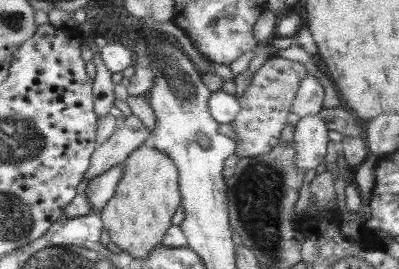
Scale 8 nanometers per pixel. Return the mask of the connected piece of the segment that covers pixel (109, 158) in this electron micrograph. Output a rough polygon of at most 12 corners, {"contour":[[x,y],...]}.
{"contour":[[134,114],[93,154],[86,180],[92,181],[149,141]]}

